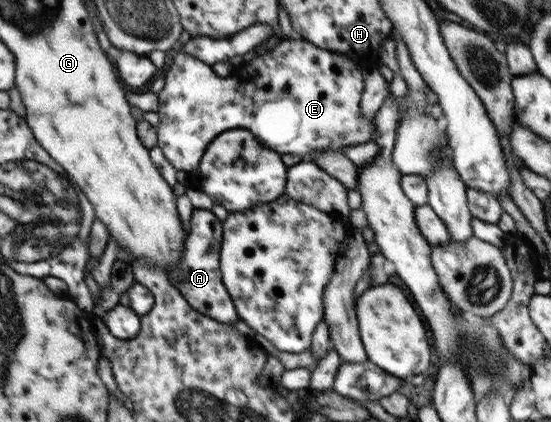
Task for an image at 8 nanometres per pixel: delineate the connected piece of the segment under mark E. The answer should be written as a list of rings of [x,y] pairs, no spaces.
[[[294,36],[281,39],[271,52],[255,57],[248,67],[248,79],[239,75],[219,77],[212,66],[180,51],[161,73],[164,85],[157,93],[160,121],[156,127],[157,146],[176,170],[194,176],[208,144],[229,129],[248,129],[265,147],[279,154],[294,153],[305,162],[313,162],[322,151],[342,153],[346,145],[372,140],[374,118],[365,117],[360,108],[364,88],[362,69],[347,56],[319,49],[315,44]]]

